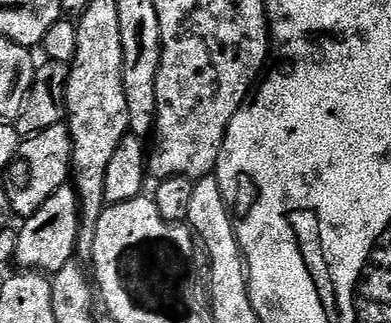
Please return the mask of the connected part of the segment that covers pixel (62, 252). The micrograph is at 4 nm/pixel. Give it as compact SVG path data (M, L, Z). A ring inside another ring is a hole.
M65 184L38 208L29 218L23 219L24 227L16 238L16 262L17 267L28 272L39 272L45 276L51 276L63 268L67 262L77 257L76 241L80 231L80 197L76 195L76 187Z

